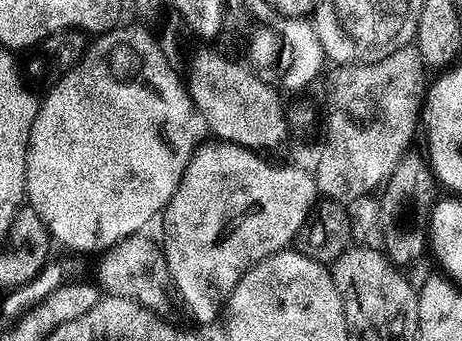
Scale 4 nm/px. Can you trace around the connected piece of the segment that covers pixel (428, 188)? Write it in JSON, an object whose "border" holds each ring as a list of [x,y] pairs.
{"border":[[[416,150],[406,152],[405,157],[395,166],[389,175],[381,194],[381,226],[385,230],[384,251],[390,260],[398,266],[406,266],[426,255],[427,235],[429,233],[429,213],[439,199],[437,177],[428,159]]]}

